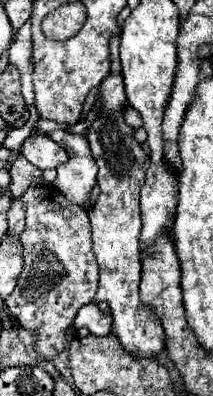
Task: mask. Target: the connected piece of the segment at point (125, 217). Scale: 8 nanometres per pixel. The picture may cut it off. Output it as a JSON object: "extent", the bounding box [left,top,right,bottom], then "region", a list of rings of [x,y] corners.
{"extent":[86,75,164,359],"region":[[[120,75],[106,77],[100,89],[102,109],[98,119],[86,131],[92,155],[100,167],[98,185],[100,195],[88,213],[92,225],[92,249],[100,267],[100,285],[94,295],[94,303],[106,301],[112,315],[112,335],[118,337],[124,351],[136,359],[154,359],[164,351],[164,333],[160,321],[154,321],[152,313],[138,299],[138,285],[142,277],[138,235],[140,235],[140,187],[144,185],[148,155],[140,143],[132,137],[132,127],[124,123],[122,109],[126,105],[124,83]]]}

